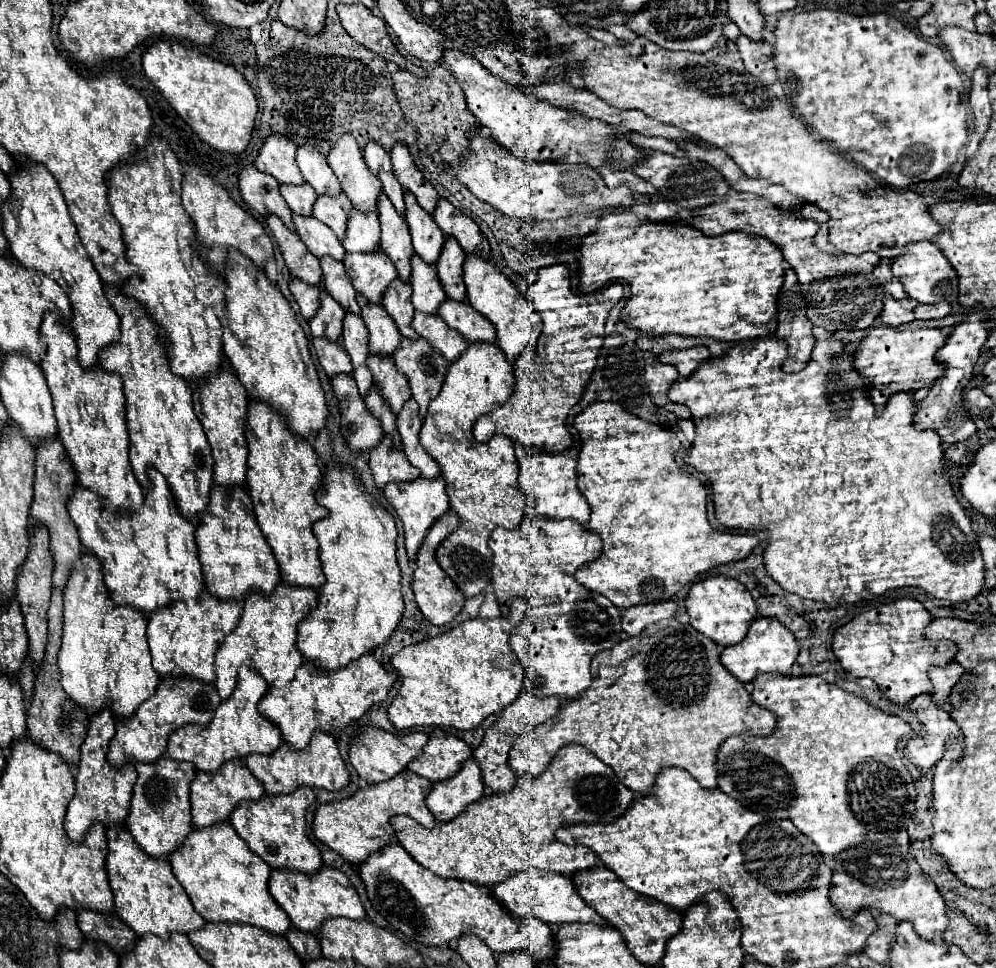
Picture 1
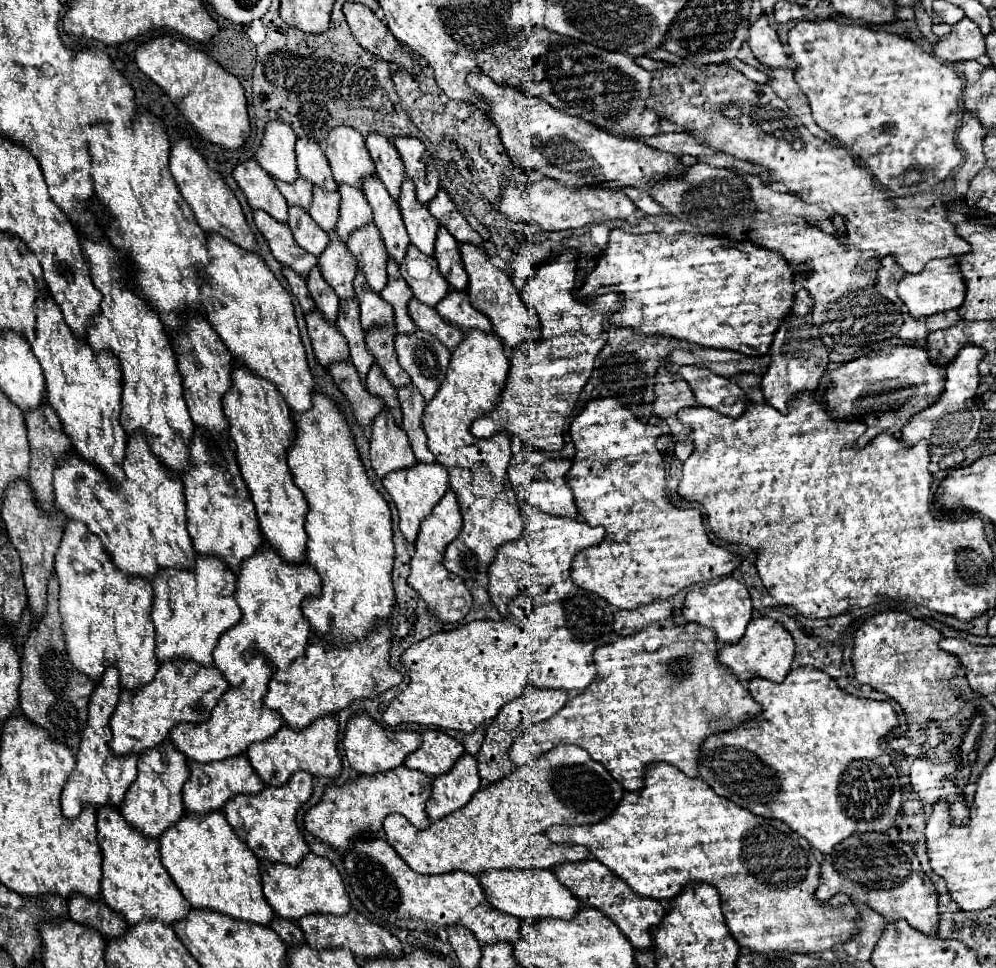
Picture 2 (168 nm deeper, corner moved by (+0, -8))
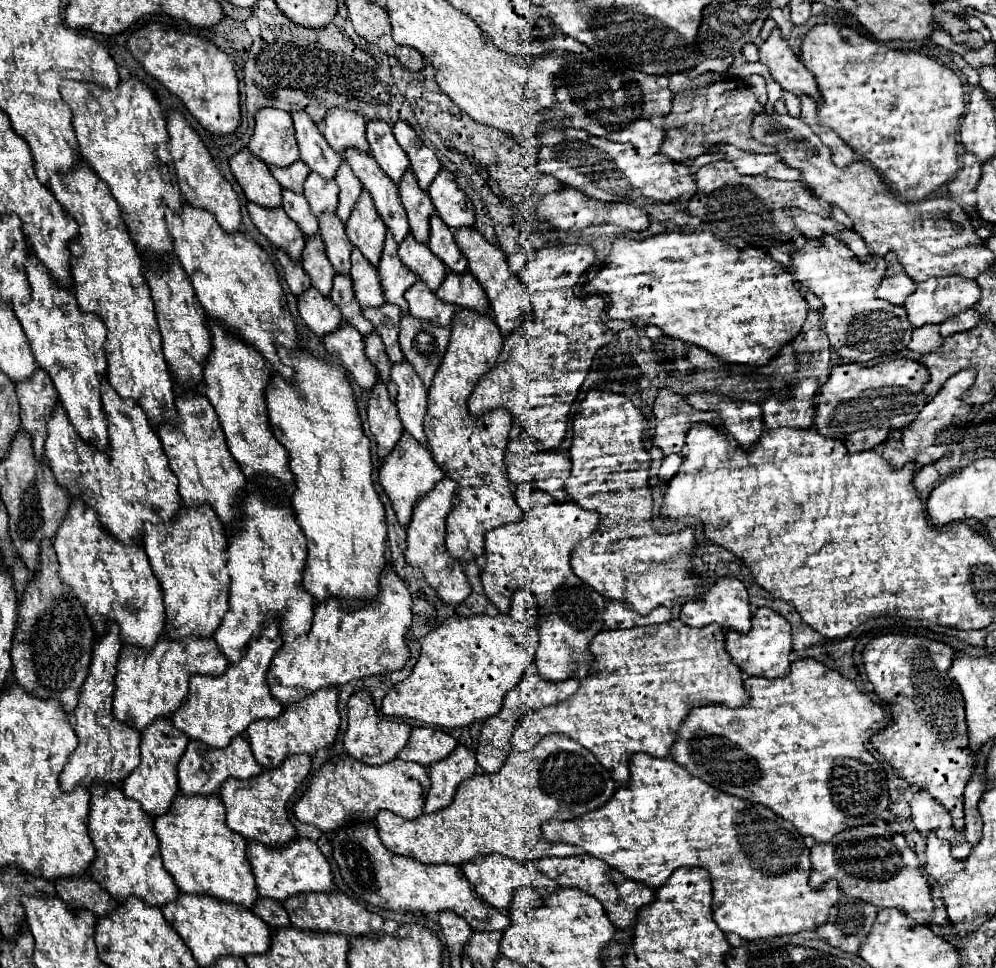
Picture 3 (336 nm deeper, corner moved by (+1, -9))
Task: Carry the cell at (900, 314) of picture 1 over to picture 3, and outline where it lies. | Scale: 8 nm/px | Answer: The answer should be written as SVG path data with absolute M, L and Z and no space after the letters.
M928 324L928 326L914 328L914 330L912 330L912 340L910 340L908 348L914 350L914 352L926 354L926 352L936 350L936 348L942 344L942 340L944 340L944 338L942 338L940 332L936 330L936 324Z

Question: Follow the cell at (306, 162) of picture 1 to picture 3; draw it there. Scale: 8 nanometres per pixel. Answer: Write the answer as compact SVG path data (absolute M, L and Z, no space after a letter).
M296 112L292 116L294 128L296 128L296 142L300 150L300 160L316 174L320 174L326 180L332 180L338 166L342 164L340 154L332 152L328 142L324 142L324 136L316 128L314 122L310 122L308 114Z

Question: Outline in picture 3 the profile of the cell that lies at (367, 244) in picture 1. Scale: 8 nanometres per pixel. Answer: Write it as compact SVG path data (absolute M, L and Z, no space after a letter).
M342 162L336 176L334 176L338 188L340 188L340 204L338 204L338 210L336 210L336 216L346 222L360 198L360 192L362 192L362 184L360 180L352 174L352 168Z

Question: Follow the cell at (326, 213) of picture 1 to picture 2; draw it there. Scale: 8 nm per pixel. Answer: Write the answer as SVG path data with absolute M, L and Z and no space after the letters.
M313 187L313 201L309 207L309 215L323 231L331 231L339 219L339 193Z

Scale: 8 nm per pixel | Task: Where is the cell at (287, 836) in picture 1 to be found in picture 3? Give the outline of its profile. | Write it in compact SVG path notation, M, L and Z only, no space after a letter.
M292 754L276 770L266 770L252 780L228 780L220 788L220 798L226 806L228 828L242 834L246 840L262 842L264 846L284 846L296 838L296 828L288 820L286 804L290 796L298 790L304 778L310 774L310 758L306 754Z

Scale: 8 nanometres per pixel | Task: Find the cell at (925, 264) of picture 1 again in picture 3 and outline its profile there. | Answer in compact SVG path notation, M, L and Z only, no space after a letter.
M960 274L942 276L942 278L928 278L924 282L918 282L918 288L912 296L906 298L904 308L908 314L908 320L912 326L924 326L924 324L940 324L944 318L950 318L966 308L972 308L980 298L980 288L976 280L962 278Z

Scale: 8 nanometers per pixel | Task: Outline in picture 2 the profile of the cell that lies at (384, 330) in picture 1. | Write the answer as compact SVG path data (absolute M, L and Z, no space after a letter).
M357 269L355 277L355 295L361 305L361 325L369 331L373 325L387 325L393 321L393 307L381 299L379 293L373 293L369 285L365 285L365 275Z

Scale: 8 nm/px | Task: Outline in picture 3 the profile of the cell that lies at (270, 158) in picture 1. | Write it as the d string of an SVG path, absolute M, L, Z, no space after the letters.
M276 108L260 110L256 114L256 128L248 148L268 166L286 168L296 162L298 150L290 114Z

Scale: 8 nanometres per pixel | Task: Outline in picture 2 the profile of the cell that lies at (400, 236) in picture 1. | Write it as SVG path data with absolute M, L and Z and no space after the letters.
M377 175L365 177L365 185L361 185L361 189L373 209L373 221L383 235L387 253L397 263L401 263L405 257L405 251L409 247L409 235L405 233L405 225L401 221L397 201L391 199L383 181Z

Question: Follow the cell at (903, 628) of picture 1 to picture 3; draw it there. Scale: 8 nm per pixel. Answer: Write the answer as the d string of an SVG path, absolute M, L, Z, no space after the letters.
M884 634L874 636L862 650L862 660L868 680L874 684L874 692L882 702L892 708L892 724L882 730L880 736L872 736L870 744L884 756L884 760L898 772L900 778L924 788L950 812L954 826L964 828L964 786L976 764L976 752L968 748L968 726L964 714L964 698L956 688L946 686L946 672L952 664L954 650L944 642L934 642L924 636L910 634Z

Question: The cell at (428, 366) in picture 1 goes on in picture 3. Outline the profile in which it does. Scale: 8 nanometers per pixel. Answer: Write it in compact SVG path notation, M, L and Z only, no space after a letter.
M402 316L400 322L400 348L406 358L422 378L424 386L430 388L436 370L440 368L446 346L450 342L450 328L432 326L430 322Z

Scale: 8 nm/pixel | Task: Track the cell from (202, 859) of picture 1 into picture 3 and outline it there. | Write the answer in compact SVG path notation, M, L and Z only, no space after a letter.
M178 794L168 814L154 820L154 832L160 842L164 868L172 874L182 894L204 894L248 910L256 904L258 894L246 858L246 838L226 826L226 808L218 796L184 798L184 794Z

